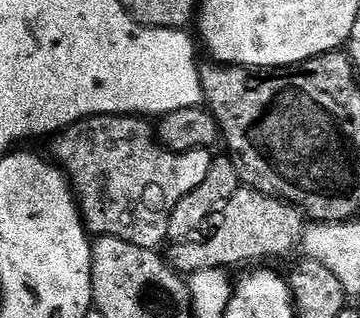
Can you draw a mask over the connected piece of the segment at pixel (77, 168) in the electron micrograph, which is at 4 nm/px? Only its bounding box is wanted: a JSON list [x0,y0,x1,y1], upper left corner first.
[50,115,213,249]

